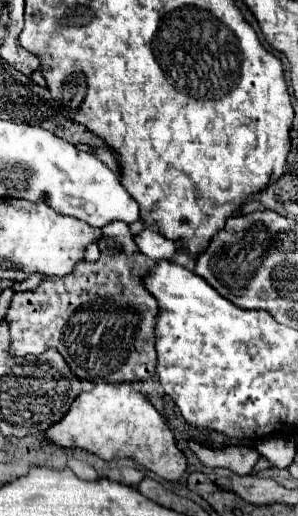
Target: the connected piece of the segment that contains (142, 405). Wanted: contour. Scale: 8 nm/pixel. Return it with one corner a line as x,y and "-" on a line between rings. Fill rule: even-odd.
96,384
90,392
82,392
70,406
68,414
50,430
46,432
46,438
60,446
60,448
82,448
92,454
96,454
102,460
112,460
112,458
132,458
140,468
152,470
164,480
178,480
184,470
186,470
186,458
184,454
176,448
176,440
172,430
164,424
164,418
158,414
158,410
136,390
132,390
132,384

